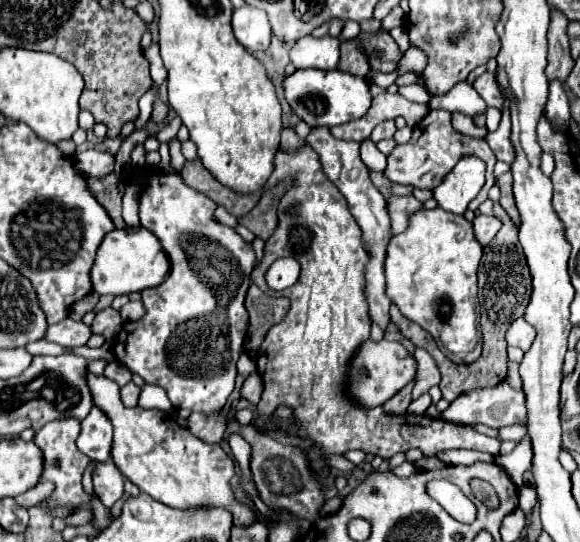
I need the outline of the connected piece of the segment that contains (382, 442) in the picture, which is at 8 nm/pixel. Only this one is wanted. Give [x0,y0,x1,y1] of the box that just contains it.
[180,148,500,476]

